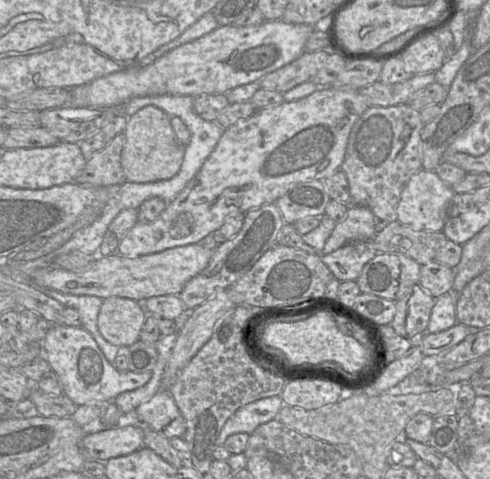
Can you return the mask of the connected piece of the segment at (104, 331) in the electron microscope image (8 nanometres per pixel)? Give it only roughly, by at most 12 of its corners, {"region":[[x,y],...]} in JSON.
{"region":[[103,300],[97,326],[120,347],[112,363],[128,371],[128,347],[147,315],[141,302]]}

